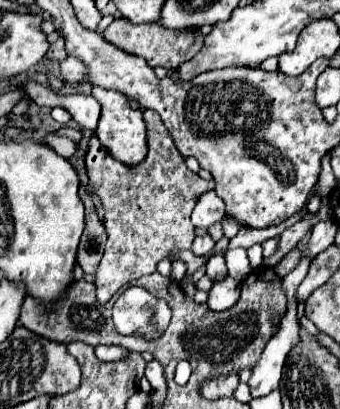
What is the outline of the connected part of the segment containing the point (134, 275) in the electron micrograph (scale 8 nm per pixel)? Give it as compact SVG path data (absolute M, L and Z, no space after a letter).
M146 109L144 121L146 121L146 135L148 135L148 155L136 167L128 167L128 165L114 161L114 157L110 157L110 153L106 153L106 149L102 149L102 143L98 141L96 135L92 135L90 143L88 143L86 173L88 173L88 181L90 181L90 191L96 197L100 197L100 203L104 209L104 227L108 233L106 251L104 251L104 257L96 271L96 297L102 303L106 303L126 283L154 273L156 263L162 259L168 259L174 249L176 251L190 249L190 245L194 241L194 225L190 223L190 213L192 213L198 197L202 193L208 193L214 189L214 181L204 181L198 173L192 173L186 167L184 157L178 153L170 133L166 131L166 125L162 123L162 119L156 111Z

